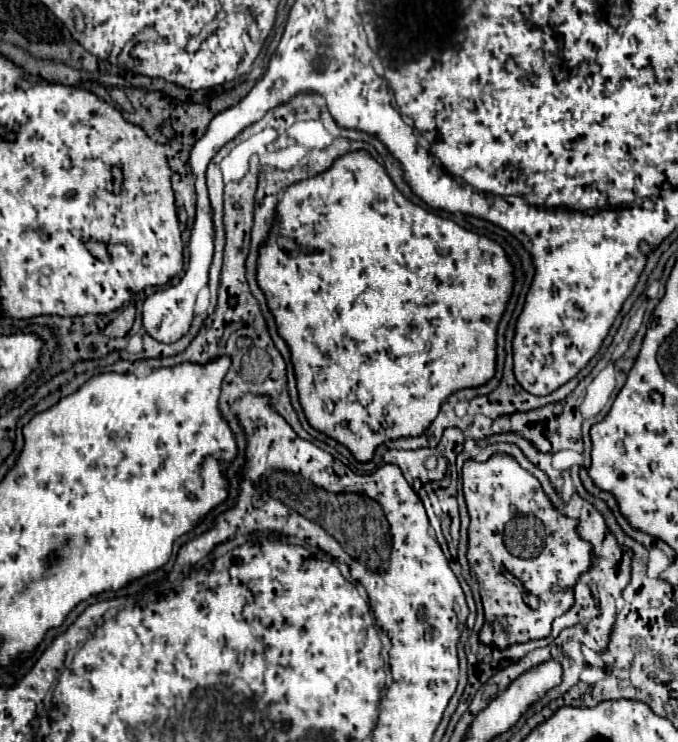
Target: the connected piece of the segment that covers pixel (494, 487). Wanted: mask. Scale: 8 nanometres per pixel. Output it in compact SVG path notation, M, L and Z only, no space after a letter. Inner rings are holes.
M494 454L486 462L468 460L462 468L462 478L470 512L468 562L476 572L486 612L480 642L504 650L518 642L546 638L552 620L572 606L574 584L592 562L592 546L578 536L578 522L562 516L542 492L540 482L530 472L522 470L512 456ZM514 514L534 514L546 526L546 546L544 538L532 538L530 542L526 538L526 542L518 544L524 548L518 552L518 558L514 558L502 542L502 530Z

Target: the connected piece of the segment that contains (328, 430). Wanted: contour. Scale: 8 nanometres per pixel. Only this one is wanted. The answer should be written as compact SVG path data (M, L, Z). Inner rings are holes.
M354 150L350 154L342 154L342 158L338 158L338 162L330 166L330 170L326 170L326 174L316 174L314 178L306 178L302 182L296 182L294 186L288 186L278 202L278 216L281 234L298 242L296 252L292 256L290 252L282 250L278 246L277 239L270 234L259 248L256 280L258 286L266 290L266 302L276 320L278 334L290 348L298 398L306 414L306 420L314 430L346 446L358 462L370 462L378 446L390 440L424 434L430 422L436 420L440 406L446 402L450 394L462 388L478 388L494 378L496 330L514 290L514 266L510 264L504 248L498 242L486 236L478 236L470 230L464 230L454 220L442 218L410 202L394 186L384 166L380 166L366 150Z

